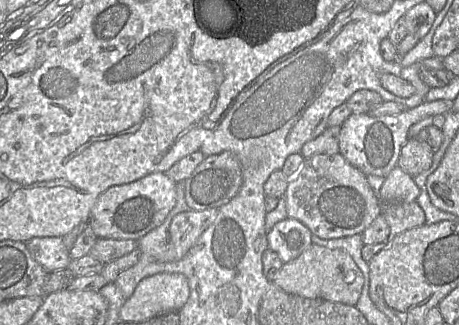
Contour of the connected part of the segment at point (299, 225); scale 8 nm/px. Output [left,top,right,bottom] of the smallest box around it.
[267,217,312,263]

